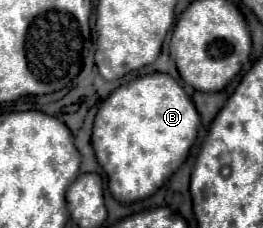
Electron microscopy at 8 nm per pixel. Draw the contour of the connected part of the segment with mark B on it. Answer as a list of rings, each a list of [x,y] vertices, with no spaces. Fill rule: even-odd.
[[[166,73],[140,76],[126,85],[120,85],[116,91],[112,91],[102,101],[96,113],[94,133],[92,133],[92,147],[100,167],[108,175],[108,189],[112,197],[120,203],[134,203],[156,193],[174,175],[174,171],[186,161],[188,151],[198,135],[198,125],[200,125],[200,115],[192,99]]]

